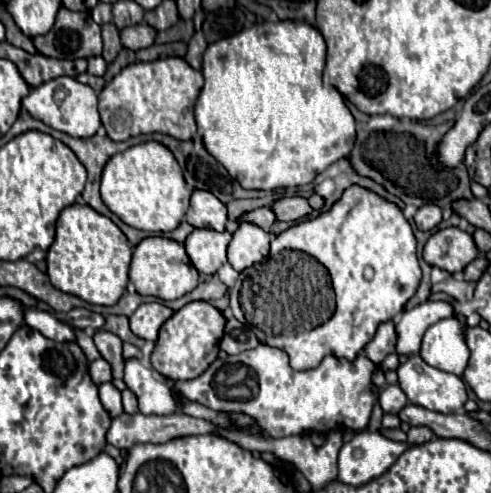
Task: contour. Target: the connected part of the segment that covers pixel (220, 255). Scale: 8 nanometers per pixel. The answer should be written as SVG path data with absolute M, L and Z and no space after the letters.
M196 228L184 242L190 262L200 274L216 274L226 262L226 246L230 242L228 232L216 232L208 228Z

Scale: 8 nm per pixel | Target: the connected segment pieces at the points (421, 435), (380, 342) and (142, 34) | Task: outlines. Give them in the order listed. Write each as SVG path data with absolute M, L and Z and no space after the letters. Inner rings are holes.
M416 426L416 428L410 428L408 430L408 440L406 444L414 446L414 444L424 444L424 442L430 442L434 438L434 432L426 426Z
M384 322L376 336L372 338L372 342L366 346L366 356L374 362L374 364L380 364L388 354L394 354L396 352L396 326L394 322Z
M144 22L122 30L122 44L124 44L124 48L134 50L134 52L152 46L154 38L156 38L156 30L150 28L148 24L144 24Z

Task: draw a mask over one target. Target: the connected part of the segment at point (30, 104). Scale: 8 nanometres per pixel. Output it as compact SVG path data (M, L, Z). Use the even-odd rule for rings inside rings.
M70 76L54 78L50 82L44 82L38 88L32 88L30 94L22 100L22 106L30 112L32 118L44 122L54 130L70 134L74 138L90 138L100 128L96 92L90 86L80 84L76 78L70 78Z

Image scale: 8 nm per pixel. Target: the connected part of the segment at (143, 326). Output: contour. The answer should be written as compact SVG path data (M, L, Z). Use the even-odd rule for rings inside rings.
M150 302L150 304L140 304L138 310L130 316L130 330L142 338L142 340L152 340L156 342L160 326L172 316L174 312L166 308L160 302Z

